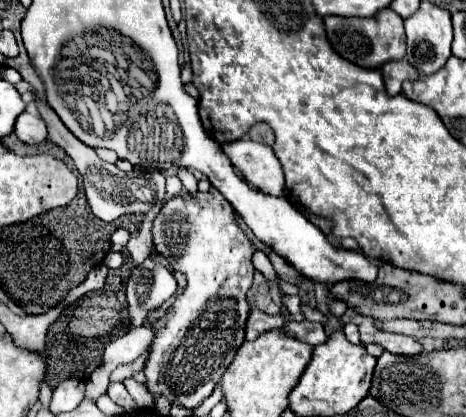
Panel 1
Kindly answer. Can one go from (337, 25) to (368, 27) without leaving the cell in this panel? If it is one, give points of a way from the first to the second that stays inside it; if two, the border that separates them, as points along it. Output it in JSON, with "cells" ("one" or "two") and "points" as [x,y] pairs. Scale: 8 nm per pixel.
{"cells":"one","points":[[353,23]]}

